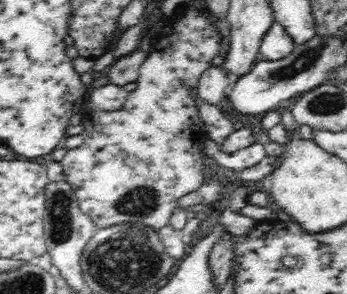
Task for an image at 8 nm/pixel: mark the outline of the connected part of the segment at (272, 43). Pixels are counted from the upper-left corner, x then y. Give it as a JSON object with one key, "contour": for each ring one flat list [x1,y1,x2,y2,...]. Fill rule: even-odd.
{"contour":[[276,20,262,37,259,54,263,60,279,61,290,56,295,46,294,39,288,34,284,25]]}

